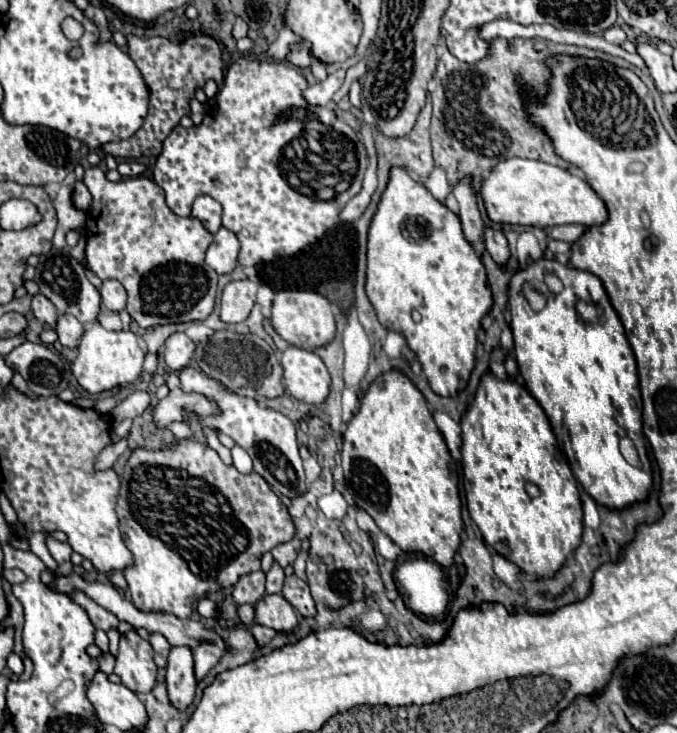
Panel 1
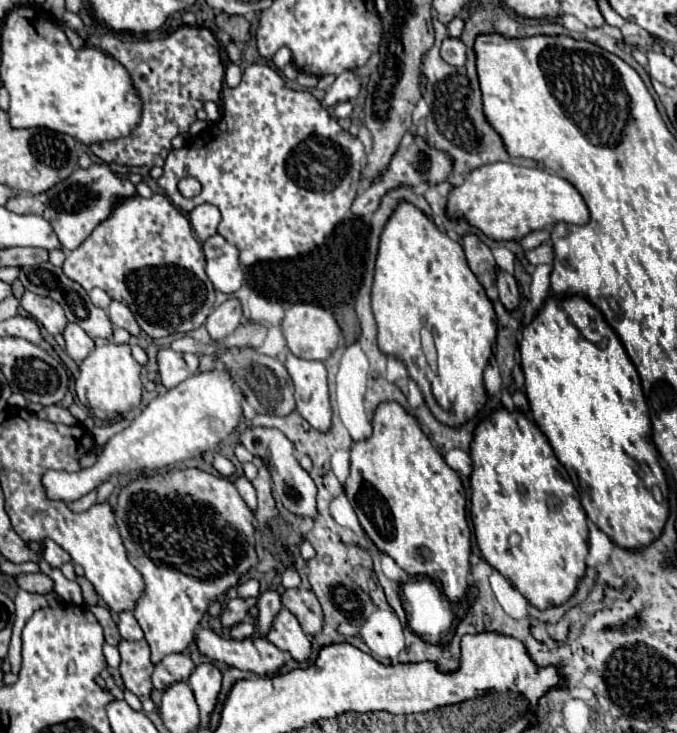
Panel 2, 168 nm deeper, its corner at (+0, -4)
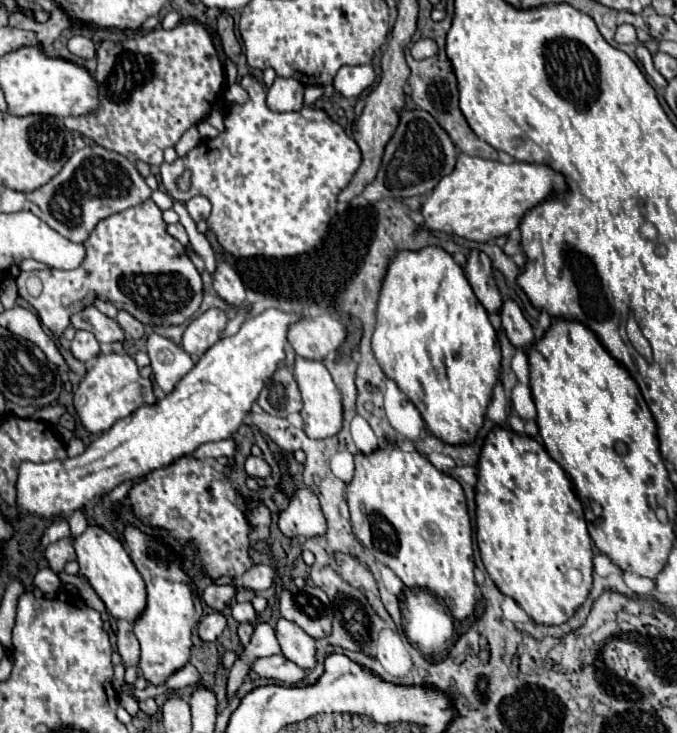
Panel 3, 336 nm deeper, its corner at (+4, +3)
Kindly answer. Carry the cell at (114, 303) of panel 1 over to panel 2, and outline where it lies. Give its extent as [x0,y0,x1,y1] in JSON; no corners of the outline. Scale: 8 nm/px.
[108,300,140,336]

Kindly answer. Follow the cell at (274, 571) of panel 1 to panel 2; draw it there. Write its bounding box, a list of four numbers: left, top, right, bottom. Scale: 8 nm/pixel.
[258,590,282,636]

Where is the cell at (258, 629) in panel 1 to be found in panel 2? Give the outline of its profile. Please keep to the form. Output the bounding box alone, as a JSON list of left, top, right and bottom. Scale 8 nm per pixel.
[196,630,286,676]

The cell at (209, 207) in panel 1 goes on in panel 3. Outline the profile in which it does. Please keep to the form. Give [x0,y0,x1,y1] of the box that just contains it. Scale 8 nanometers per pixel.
[186,195,212,223]

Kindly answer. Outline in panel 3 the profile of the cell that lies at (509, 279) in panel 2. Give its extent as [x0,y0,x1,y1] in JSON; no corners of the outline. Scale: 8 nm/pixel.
[500,299,534,347]

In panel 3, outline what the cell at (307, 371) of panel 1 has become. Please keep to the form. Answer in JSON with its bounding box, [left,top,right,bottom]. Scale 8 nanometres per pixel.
[294,357,342,439]

